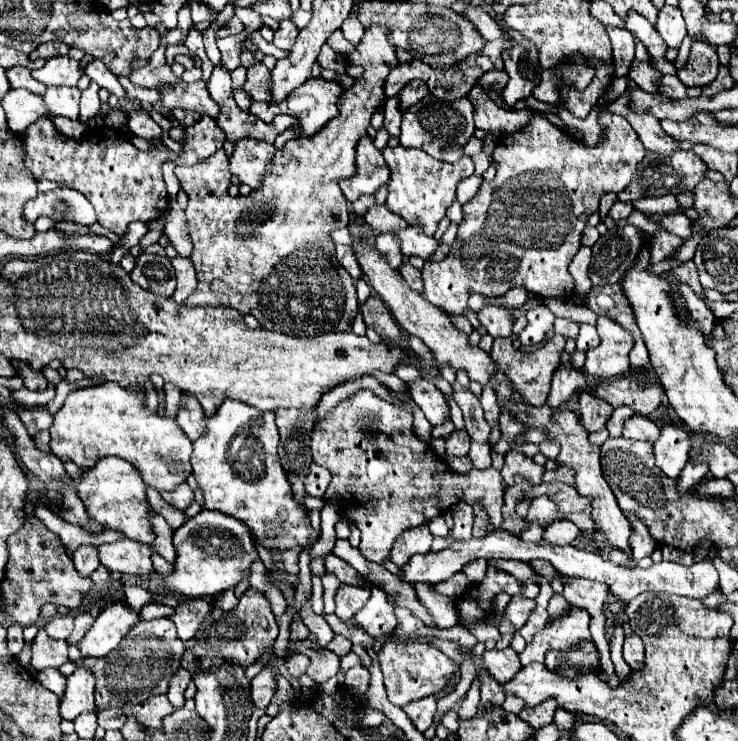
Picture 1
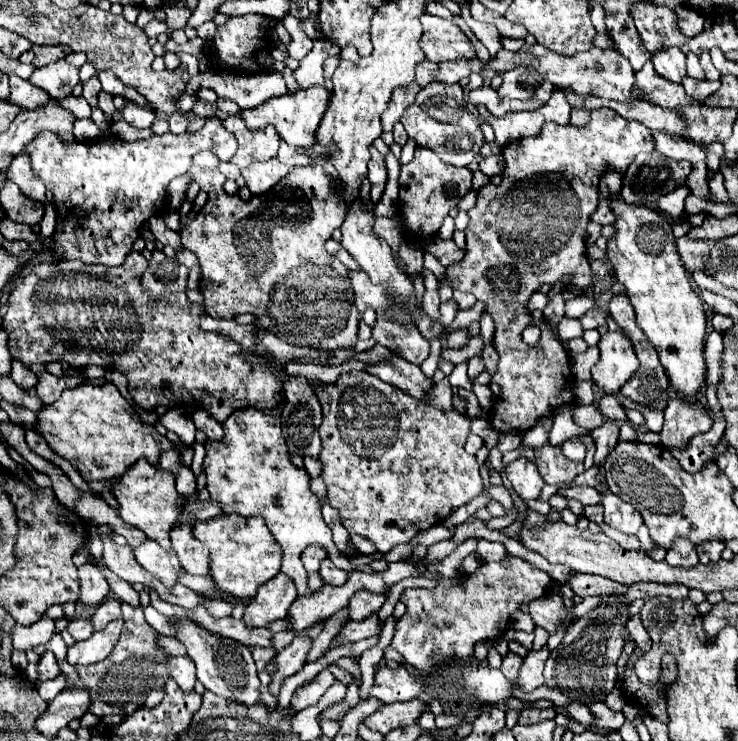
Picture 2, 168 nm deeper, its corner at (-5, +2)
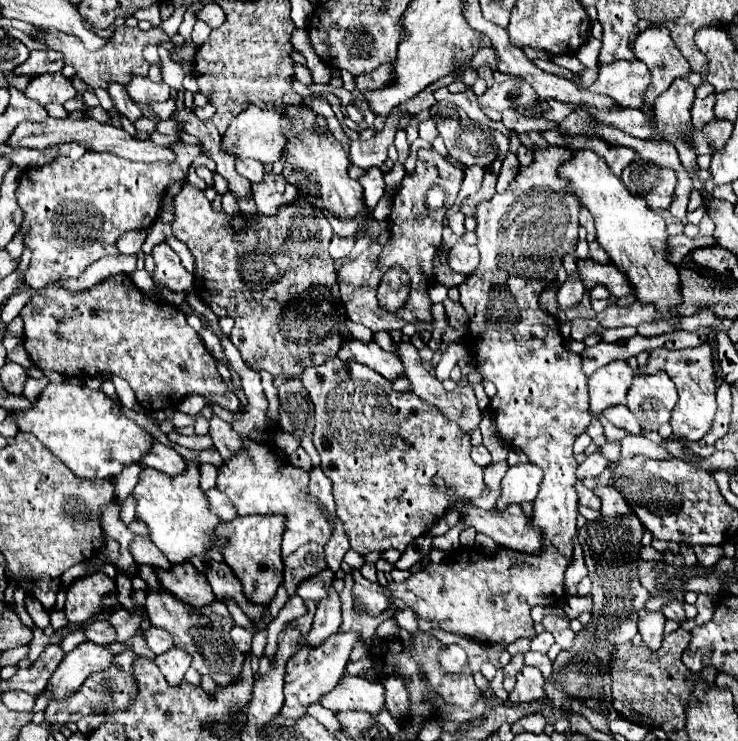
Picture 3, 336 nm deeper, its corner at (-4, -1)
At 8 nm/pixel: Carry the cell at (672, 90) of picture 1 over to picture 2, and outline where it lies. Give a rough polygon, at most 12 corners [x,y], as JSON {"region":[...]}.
{"region":[[652,62],[636,72],[636,86],[648,102],[664,108],[700,104],[682,84],[664,80]]}

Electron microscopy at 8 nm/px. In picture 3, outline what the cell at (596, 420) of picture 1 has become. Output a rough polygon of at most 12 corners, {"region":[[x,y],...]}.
{"region":[[609,407],[603,417],[629,435],[641,433],[627,407]]}

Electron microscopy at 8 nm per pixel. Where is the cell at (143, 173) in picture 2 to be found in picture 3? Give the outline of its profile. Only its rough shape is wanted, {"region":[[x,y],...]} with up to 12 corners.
{"region":[[87,151],[25,169],[25,283],[77,279],[151,227],[175,165]]}

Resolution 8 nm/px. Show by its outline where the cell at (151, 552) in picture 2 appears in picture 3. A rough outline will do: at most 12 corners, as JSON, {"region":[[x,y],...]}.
{"region":[[193,563],[157,573],[163,589],[193,607],[215,601]]}

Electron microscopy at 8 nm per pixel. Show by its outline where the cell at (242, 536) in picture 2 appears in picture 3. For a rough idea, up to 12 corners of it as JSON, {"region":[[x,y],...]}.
{"region":[[285,515],[221,523],[225,563],[253,603],[283,581]]}

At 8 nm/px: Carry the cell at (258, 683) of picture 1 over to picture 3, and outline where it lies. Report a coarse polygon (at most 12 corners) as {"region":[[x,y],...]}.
{"region":[[329,587],[327,599],[317,603],[309,647],[341,627],[341,601]]}

